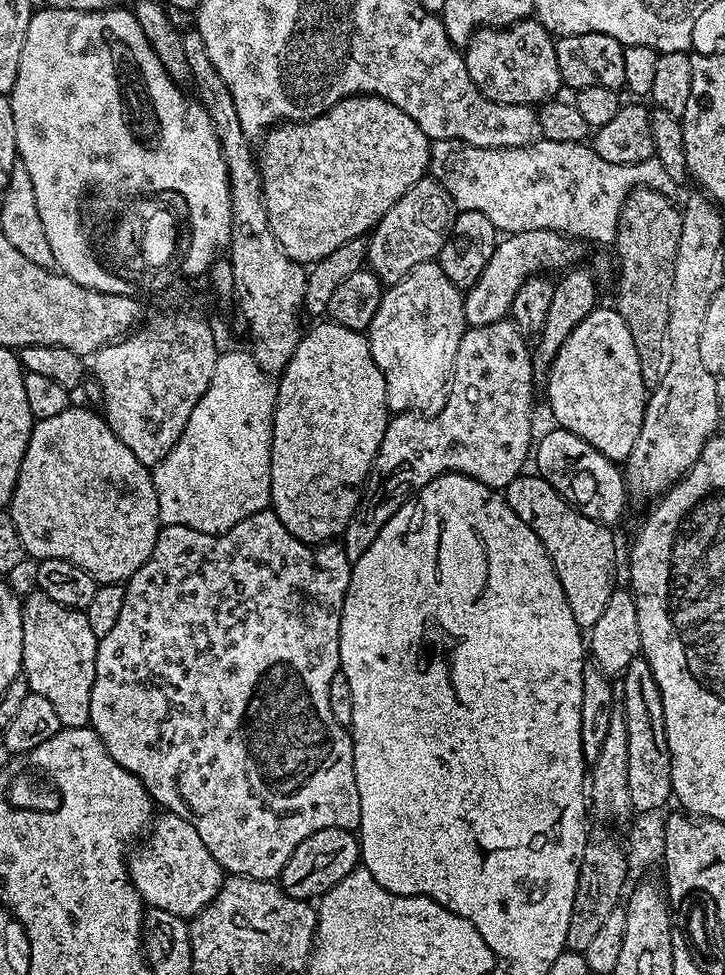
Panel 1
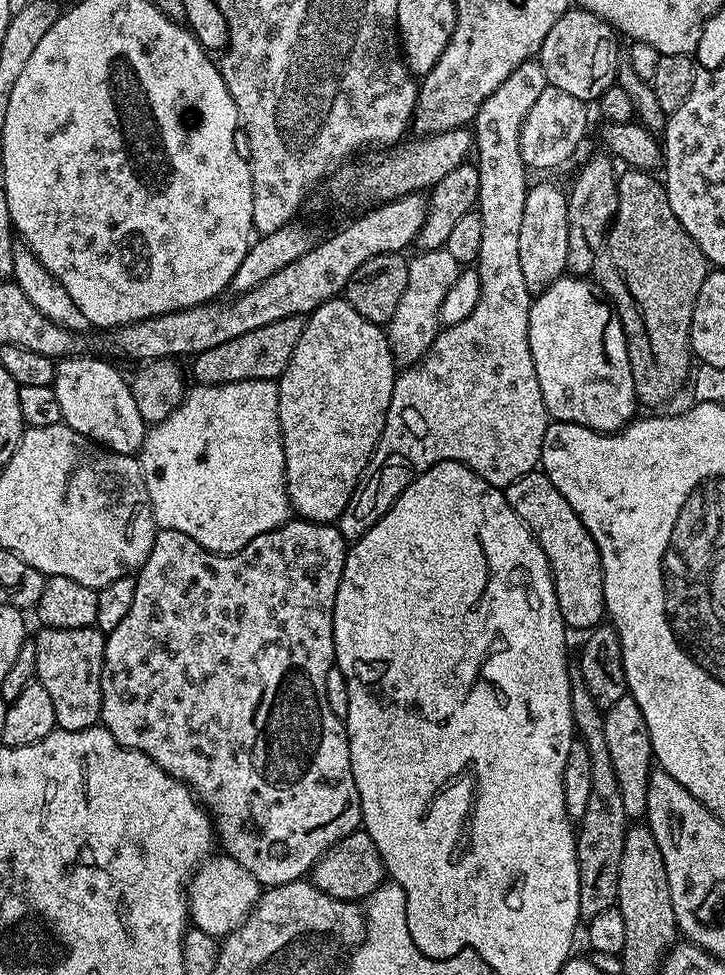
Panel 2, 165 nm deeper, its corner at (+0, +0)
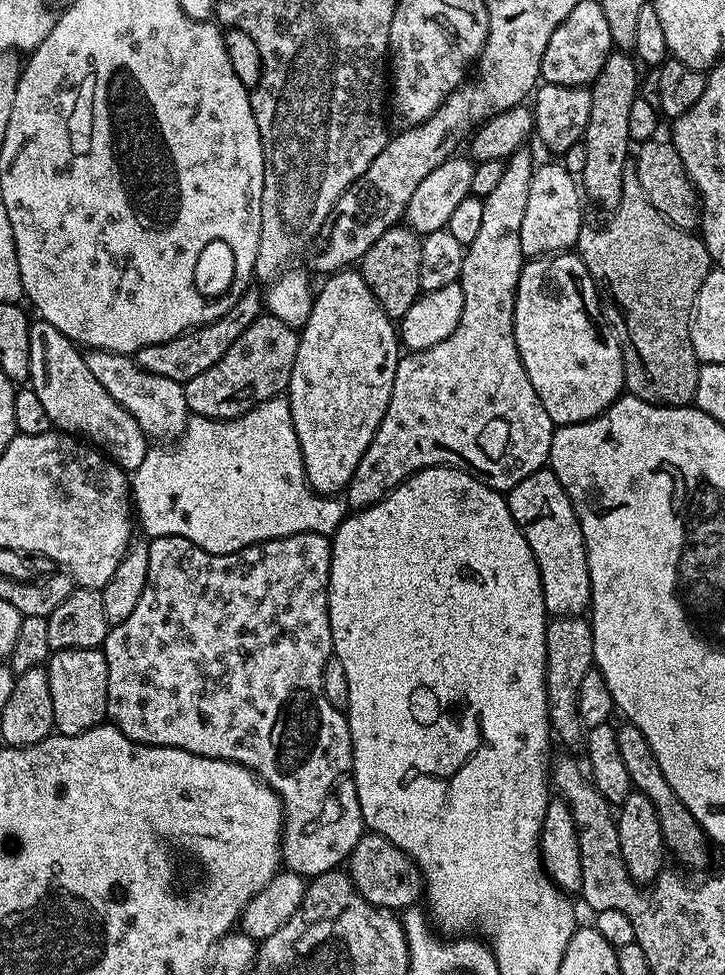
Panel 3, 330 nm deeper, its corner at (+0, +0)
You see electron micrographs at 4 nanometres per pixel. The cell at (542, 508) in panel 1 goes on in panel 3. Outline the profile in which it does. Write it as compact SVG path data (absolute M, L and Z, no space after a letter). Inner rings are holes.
M551 467L539 468L534 474L522 478L506 493L508 509L518 527L523 528L524 537L536 559L542 582L542 598L549 617L584 616L589 611L592 602L592 587L590 586L590 570L586 558L586 546L582 538L582 526L574 514L574 506L558 478L552 473Z

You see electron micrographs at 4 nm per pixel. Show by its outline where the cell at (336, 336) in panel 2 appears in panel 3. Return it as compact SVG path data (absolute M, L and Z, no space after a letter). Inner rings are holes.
M341 270L333 272L325 280L328 281L321 288L318 288L318 291L315 293L312 309L310 310L310 318L304 323L304 327L299 329L298 354L294 358L294 370L290 374L286 395L290 406L290 414L294 418L294 430L300 439L300 449L302 450L308 484L313 490L319 492L321 496L331 496L343 493L347 489L348 483L354 478L354 470L358 466L358 462L362 462L362 454L366 454L366 450L370 446L370 442L374 438L382 418L386 414L386 406L390 406L390 394L394 390L394 374L398 370L398 362L402 355L402 345L397 325L382 310L382 306L378 306L378 298L374 298L370 286L366 286L366 282L360 276L359 271Z

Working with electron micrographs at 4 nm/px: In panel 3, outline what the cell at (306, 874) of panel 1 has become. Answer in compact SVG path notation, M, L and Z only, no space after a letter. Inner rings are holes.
M374 831L361 836L346 861L346 871L352 879L352 885L376 908L403 910L411 908L422 896L422 877L405 852L398 850L394 842L382 838Z

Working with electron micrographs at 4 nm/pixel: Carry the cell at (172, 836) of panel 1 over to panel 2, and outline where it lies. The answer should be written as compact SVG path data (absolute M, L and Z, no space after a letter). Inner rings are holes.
M213 855L193 872L188 881L186 895L191 923L211 936L229 936L238 930L238 926L242 926L242 922L246 922L260 901L261 891L262 885L254 878L254 874L250 874L250 870L246 870L246 866L238 866L238 862L230 855Z

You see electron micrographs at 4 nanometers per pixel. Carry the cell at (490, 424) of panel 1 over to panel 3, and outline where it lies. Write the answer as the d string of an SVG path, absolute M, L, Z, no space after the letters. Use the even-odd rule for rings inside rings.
M527 147L519 148L504 161L501 181L488 196L483 197L482 226L474 242L466 246L460 271L458 283L464 301L462 318L454 334L433 348L401 355L394 374L390 406L386 406L386 414L366 454L362 454L362 462L358 462L354 470L354 478L348 483L346 503L349 509L359 510L377 504L401 482L424 468L462 468L496 492L504 494L522 482L522 478L548 464L554 425L534 386L530 386L530 378L514 342L516 287L520 270L526 263L520 249L522 214L526 214L526 198L530 198L530 178L534 167L528 151Z

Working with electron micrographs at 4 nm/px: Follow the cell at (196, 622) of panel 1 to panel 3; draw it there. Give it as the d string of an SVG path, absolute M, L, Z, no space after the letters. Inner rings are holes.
M303 532L302 534L294 534L293 536L283 536L277 540L267 540L265 544L255 544L249 548L243 548L241 552L231 552L230 554L222 554L215 556L206 550L202 550L198 546L194 546L194 542L190 542L186 538L178 538L177 536L154 536L151 537L148 549L150 550L150 574L146 574L146 590L142 590L142 598L138 598L138 606L134 606L134 610L130 613L130 618L126 618L126 622L114 624L109 627L108 637L104 640L102 651L106 658L106 666L108 667L108 714L107 719L111 721L115 727L119 728L122 734L126 734L130 739L135 740L137 744L157 744L163 748L181 748L187 752L193 752L199 756L209 756L215 760L229 760L235 764L241 764L243 768L249 768L255 772L265 784L271 786L275 790L280 802L284 806L284 831L282 833L282 864L287 871L297 872L299 876L311 878L320 876L323 872L331 872L339 869L341 865L347 861L349 854L354 850L354 846L360 841L361 836L365 835L364 819L362 818L362 810L358 802L358 794L356 793L356 779L352 777L352 739L350 738L350 730L348 729L347 715L341 709L330 706L330 702L326 702L326 694L322 686L322 678L324 677L324 667L328 661L328 657L333 655L332 651L332 635L330 634L330 618L328 617L328 575L330 574L330 558L332 557L332 546L329 537L322 534L314 534L313 532Z

